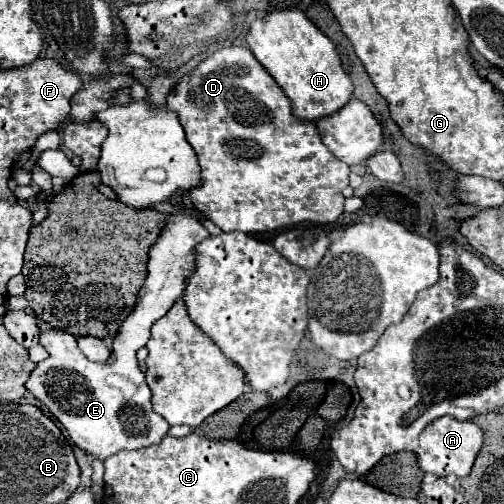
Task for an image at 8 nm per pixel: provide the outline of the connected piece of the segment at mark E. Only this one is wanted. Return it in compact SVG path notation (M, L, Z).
M190 214L168 216L166 226L148 252L148 278L138 294L136 308L120 326L114 340L112 358L106 362L88 360L72 334L46 326L44 322L40 324L40 344L46 348L50 358L36 364L24 386L68 430L72 442L90 456L106 460L106 456L116 454L118 450L152 446L166 436L170 426L152 410L152 394L142 370L138 368L136 352L148 342L152 324L162 318L184 294L186 280L194 272L196 246L208 236L208 230Z

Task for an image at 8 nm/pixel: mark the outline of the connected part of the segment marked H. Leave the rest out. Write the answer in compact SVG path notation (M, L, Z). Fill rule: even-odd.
M276 10L266 14L262 20L254 20L248 28L246 42L256 60L284 90L292 104L292 114L298 120L316 122L334 114L352 98L354 86L342 70L334 44L300 10Z

